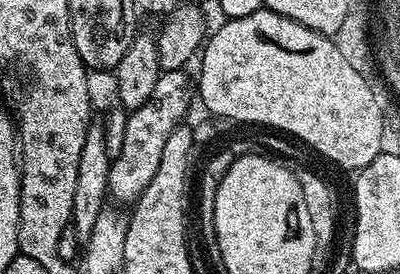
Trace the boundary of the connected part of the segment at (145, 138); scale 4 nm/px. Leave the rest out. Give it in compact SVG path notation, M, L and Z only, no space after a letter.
M187 71L161 72L158 86L154 86L154 94L148 103L140 108L133 108L127 113L128 121L119 133L122 138L118 154L112 156L108 194L113 201L131 206L137 198L150 186L150 178L158 171L158 162L162 159L162 149L170 134L178 125L185 123L188 107L194 104L194 80L188 77Z

